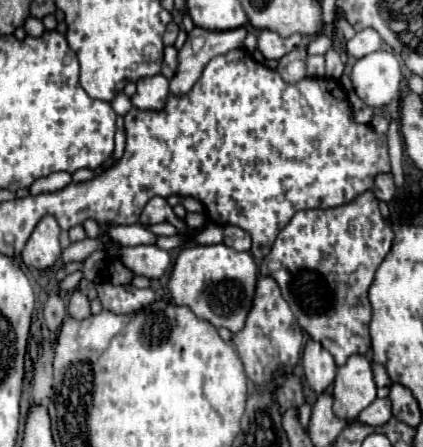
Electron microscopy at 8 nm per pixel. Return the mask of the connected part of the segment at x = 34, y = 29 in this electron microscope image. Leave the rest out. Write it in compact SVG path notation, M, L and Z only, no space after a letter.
M36 17L26 19L24 29L26 29L26 33L28 33L30 37L40 37L40 35L44 33L44 25L42 25L42 21L40 21L40 19L36 19Z

